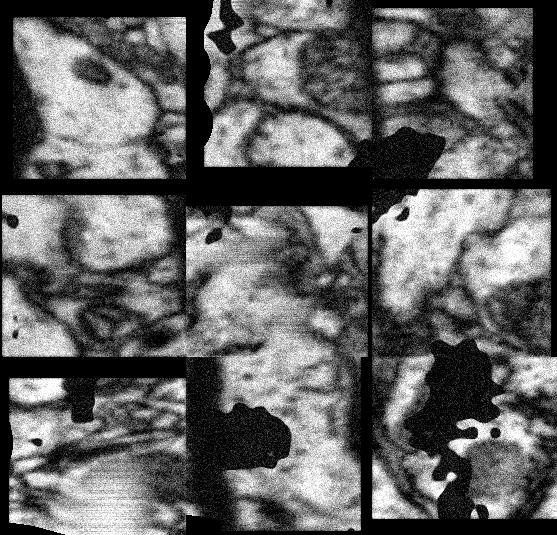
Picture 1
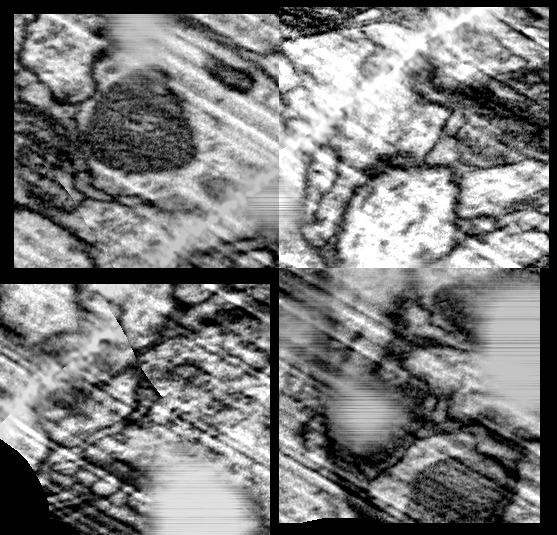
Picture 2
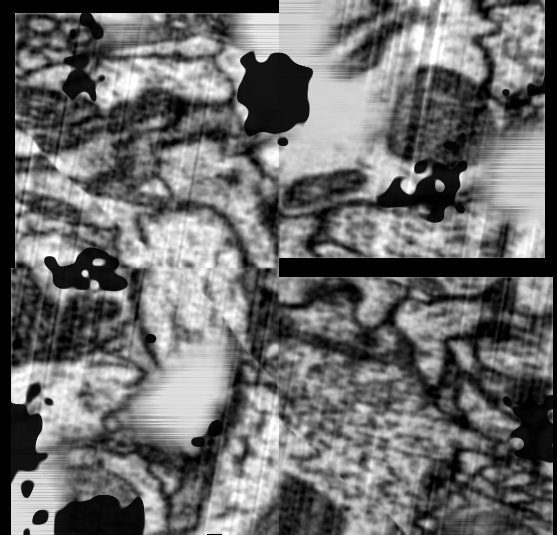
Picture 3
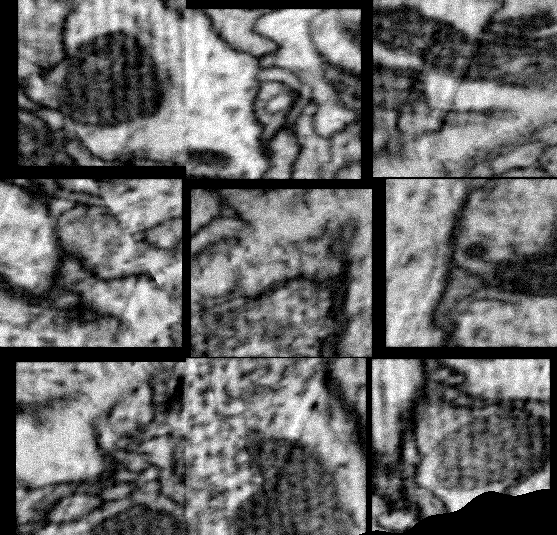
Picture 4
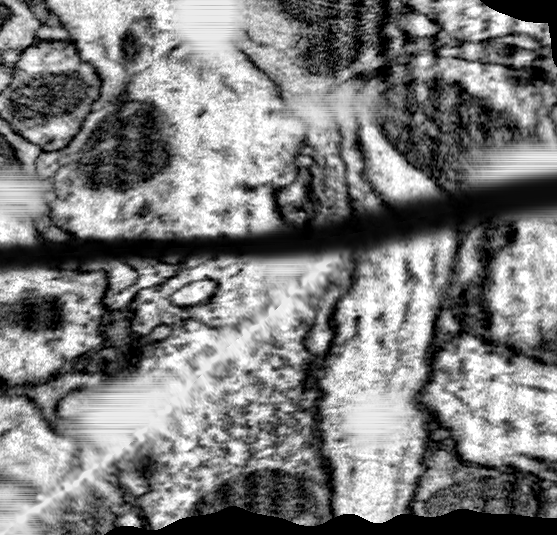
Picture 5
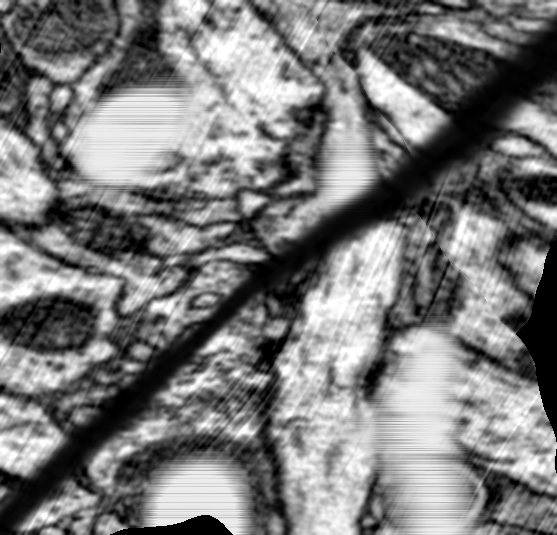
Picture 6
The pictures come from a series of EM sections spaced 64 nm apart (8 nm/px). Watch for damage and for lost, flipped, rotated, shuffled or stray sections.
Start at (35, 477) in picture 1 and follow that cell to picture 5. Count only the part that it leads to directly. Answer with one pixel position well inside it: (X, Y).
(84, 521)

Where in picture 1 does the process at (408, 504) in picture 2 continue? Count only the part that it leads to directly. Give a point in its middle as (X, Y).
(484, 472)

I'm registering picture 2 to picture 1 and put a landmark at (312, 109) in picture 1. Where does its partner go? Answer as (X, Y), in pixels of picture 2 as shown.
(41, 215)

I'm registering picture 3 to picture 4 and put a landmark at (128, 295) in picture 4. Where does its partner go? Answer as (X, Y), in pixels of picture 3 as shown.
(450, 317)

